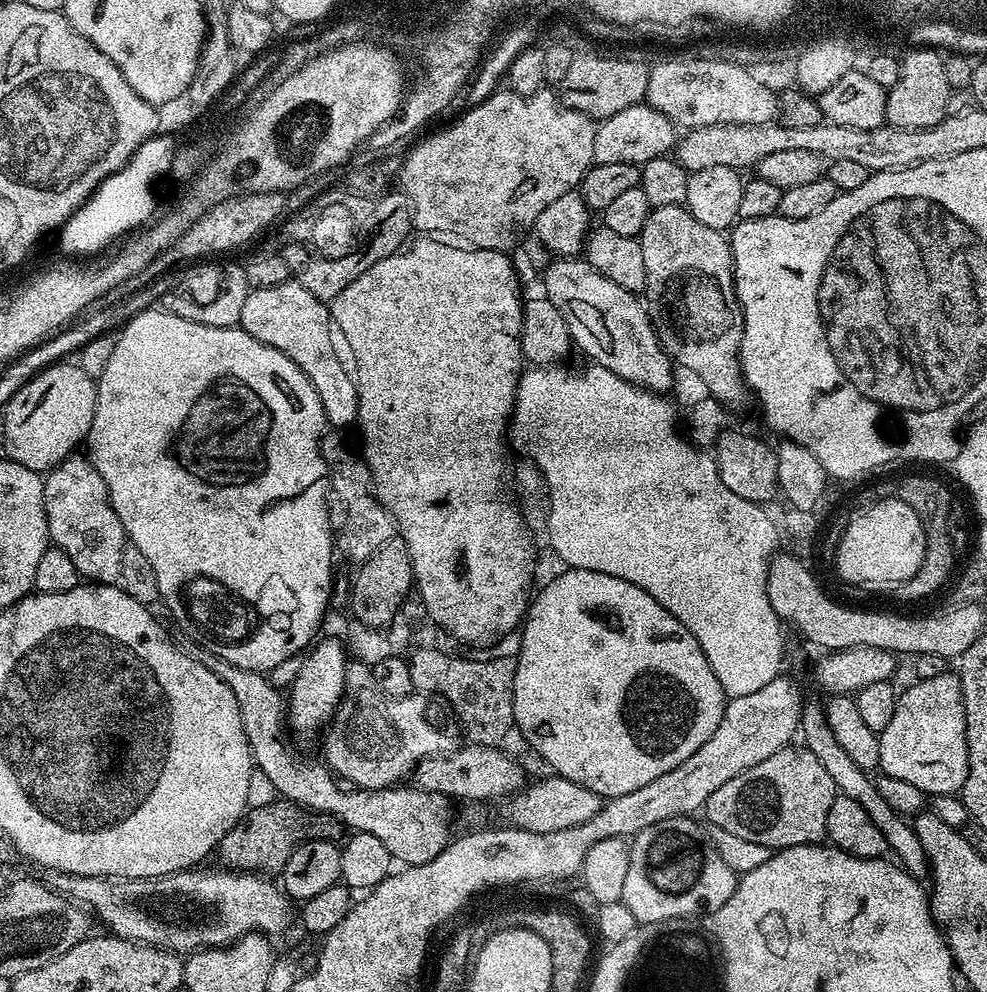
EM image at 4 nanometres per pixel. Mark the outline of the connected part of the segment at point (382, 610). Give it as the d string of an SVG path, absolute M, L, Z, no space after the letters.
M402 538L386 542L386 546L382 546L382 550L378 550L378 554L374 554L369 560L365 560L355 571L356 577L352 580L352 616L354 620L370 628L387 629L387 624L395 616L397 618L401 615L401 608L410 596L408 591L411 593L414 588L410 550L406 550L406 542Z

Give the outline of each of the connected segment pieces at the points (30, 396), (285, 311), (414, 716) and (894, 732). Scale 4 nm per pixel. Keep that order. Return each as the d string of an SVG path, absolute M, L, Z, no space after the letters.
M57 362L38 373L29 384L19 388L2 412L2 418L6 422L6 447L12 451L9 452L11 459L17 460L30 470L44 474L66 457L73 455L79 449L76 447L85 443L92 425L96 409L96 386L97 381L82 374L75 362Z
M290 278L278 286L254 288L249 291L246 303L242 305L242 318L239 327L244 328L246 334L258 338L258 342L262 342L266 346L274 346L274 350L286 354L286 358L290 358L290 362L294 362L298 366L298 370L302 370L302 374L306 374L306 378L310 378L310 382L324 407L327 423L331 427L333 424L336 428L348 428L351 424L353 427L357 423L358 390L356 382L353 373L349 369L348 372L344 369L344 364L340 361L335 346L332 345L334 325L329 305L325 301L314 298L314 294L310 294L310 290L306 290L306 286L299 284L295 278Z
M349 663L344 695L347 703L352 703L352 728L348 724L333 723L323 733L323 759L337 777L350 778L358 788L399 785L405 779L403 776L407 772L409 775L425 756L439 756L461 747L462 729L447 703L437 703L435 712L428 701L431 699L413 694L407 697L408 708L394 706L377 686L371 667L366 664Z
M951 671L938 678L916 680L896 697L894 718L878 735L879 771L902 779L929 797L950 796L963 789L968 777L968 743L964 737L966 718L959 675Z

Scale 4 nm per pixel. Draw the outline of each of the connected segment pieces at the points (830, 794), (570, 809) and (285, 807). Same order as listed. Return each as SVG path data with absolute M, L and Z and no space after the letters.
M785 746L782 750L778 750L778 754L770 754L770 758L766 758L766 762L758 762L758 766L750 766L750 770L742 770L742 774L738 774L738 778L730 778L730 782L726 782L719 790L714 790L714 794L710 794L710 798L704 803L702 809L703 815L708 815L708 818L706 818L707 823L722 826L722 830L730 830L730 834L738 834L738 838L746 838L750 842L758 842L762 846L773 850L798 846L799 844L821 843L828 831L826 814L830 814L830 806L834 806L838 795L834 786L834 778L830 778L830 774L826 774L826 769L822 767L822 762L818 762L818 758L814 758L814 754L810 754L807 748L803 746L792 747Z
M548 774L545 780L531 784L503 801L505 825L531 832L570 830L570 826L582 826L582 822L590 822L602 805L602 797L594 790L586 790L586 786L578 786L578 782L570 782L555 774Z
M277 802L269 808L249 808L244 817L222 838L218 849L218 857L224 863L221 865L238 872L283 873L290 854L305 835L300 814L301 809L289 802Z

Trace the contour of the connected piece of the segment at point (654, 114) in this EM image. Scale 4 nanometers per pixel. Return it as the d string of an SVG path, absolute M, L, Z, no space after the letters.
M647 102L626 106L618 114L599 121L594 138L594 162L626 162L642 166L659 156L667 156L678 143L678 126L666 114L654 110Z

